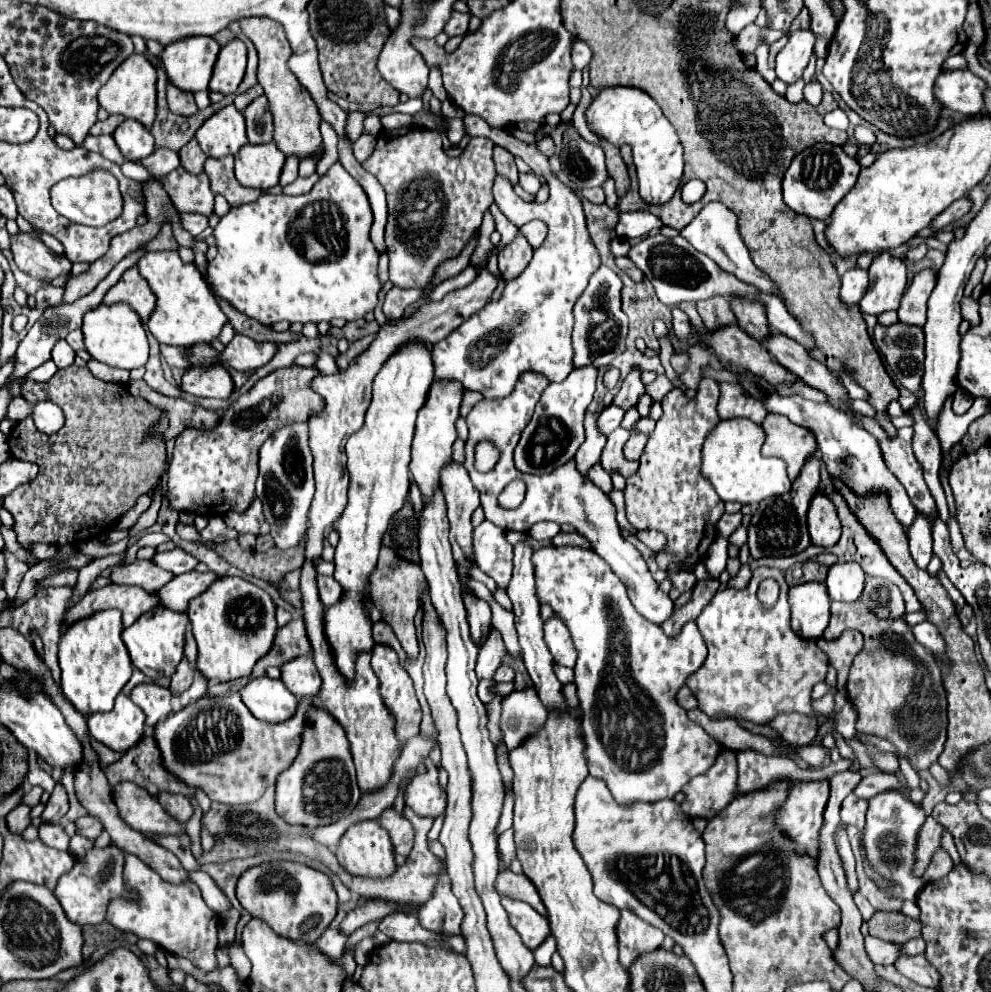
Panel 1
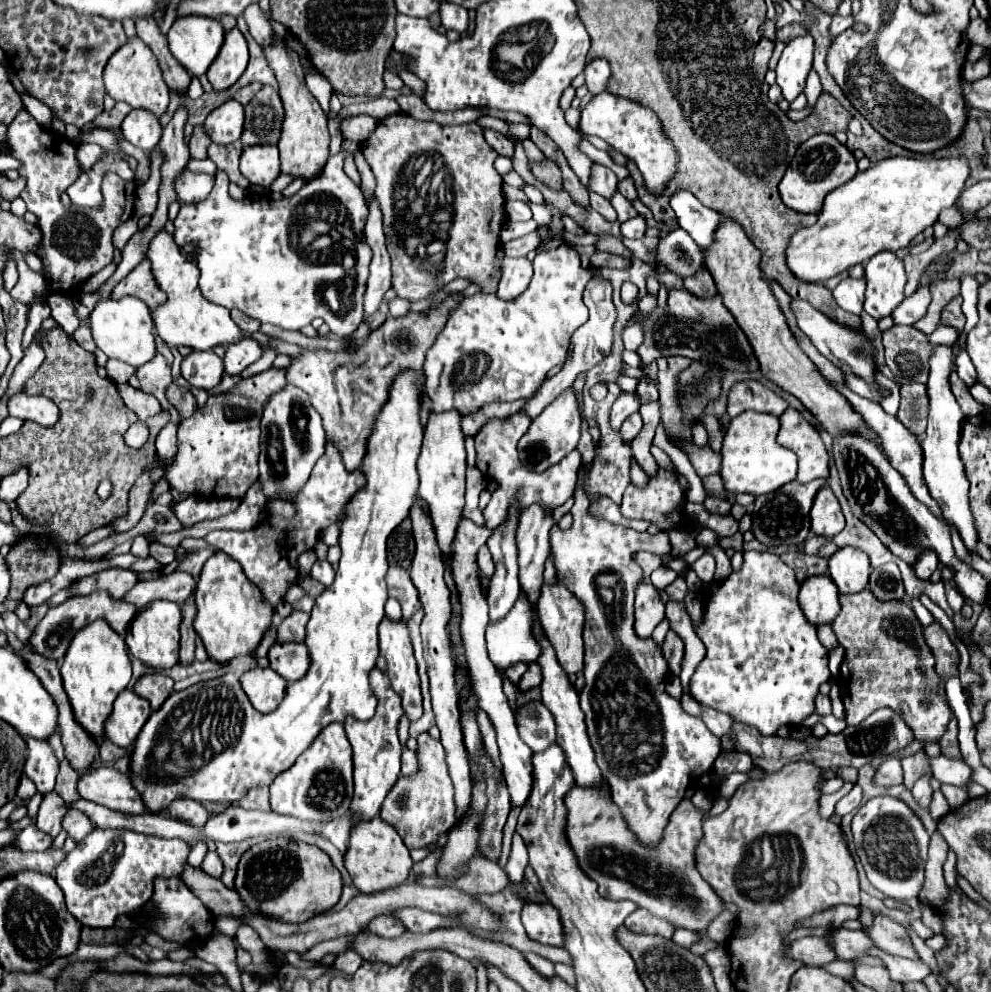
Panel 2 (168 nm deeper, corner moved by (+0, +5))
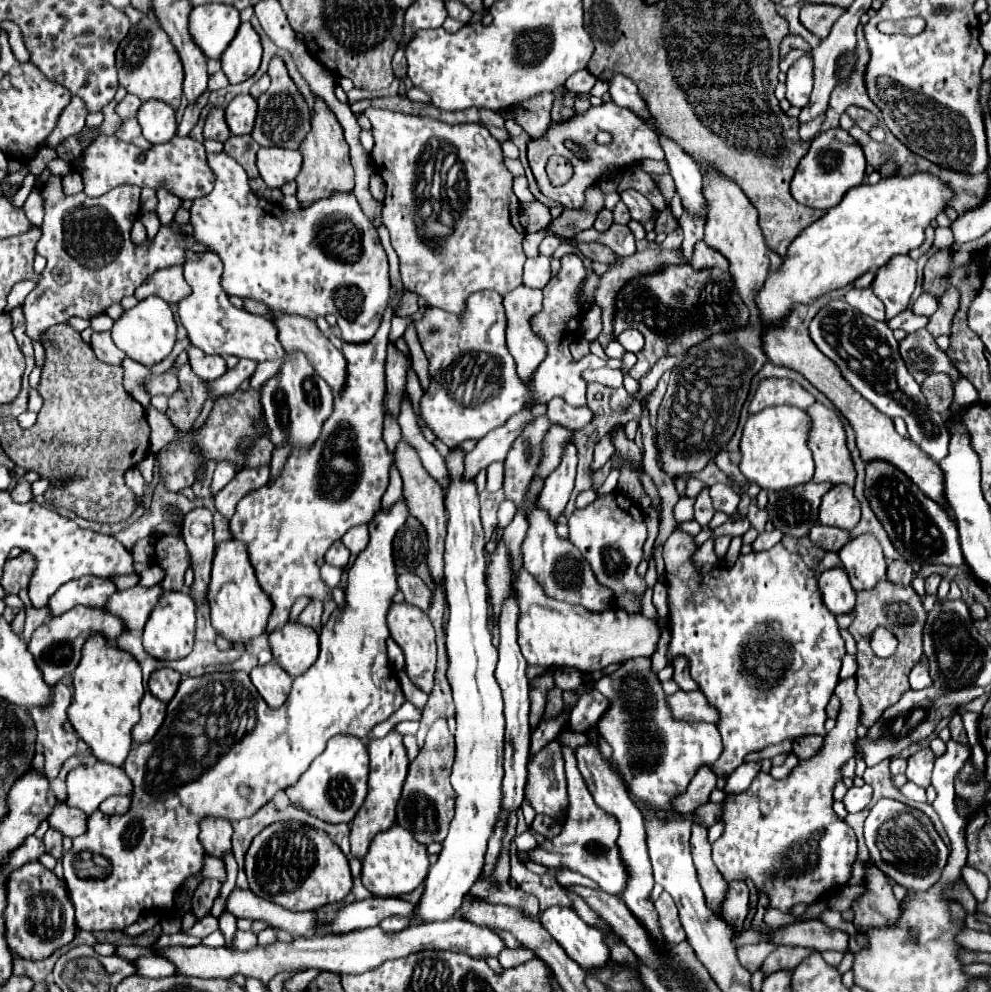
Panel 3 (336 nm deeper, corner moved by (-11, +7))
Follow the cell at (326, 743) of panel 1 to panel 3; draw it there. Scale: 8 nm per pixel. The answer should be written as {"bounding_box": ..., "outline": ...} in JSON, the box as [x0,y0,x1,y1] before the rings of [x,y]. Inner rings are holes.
{"bounding_box":[286,735,368,823],"outline":[[[338,735],[328,741],[324,753],[310,763],[308,771],[286,789],[286,795],[294,807],[304,809],[326,823],[350,823],[364,803],[368,771],[366,745],[358,741],[358,737]]]}

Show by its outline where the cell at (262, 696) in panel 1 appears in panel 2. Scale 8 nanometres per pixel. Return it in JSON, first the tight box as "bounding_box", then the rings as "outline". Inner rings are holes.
{"bounding_box":[241,667,287,713],"outline":[[[255,667],[241,675],[243,691],[247,693],[253,707],[261,713],[271,713],[283,701],[283,693],[287,689],[287,681],[277,675],[273,669]]]}

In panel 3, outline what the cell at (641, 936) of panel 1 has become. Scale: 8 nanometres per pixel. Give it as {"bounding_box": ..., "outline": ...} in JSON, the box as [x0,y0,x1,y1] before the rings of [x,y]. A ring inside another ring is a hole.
{"bounding_box":[654,891,686,943],"outline":[[[662,891],[662,895],[654,901],[654,907],[658,911],[658,923],[662,929],[662,935],[668,943],[680,943],[686,941],[686,933],[682,929],[680,917],[678,917],[678,909],[674,905],[674,899]]]}

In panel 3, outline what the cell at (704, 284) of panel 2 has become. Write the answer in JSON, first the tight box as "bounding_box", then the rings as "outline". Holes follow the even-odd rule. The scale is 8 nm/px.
{"bounding_box":[690,241,728,271],"outline":[[[700,241],[694,249],[694,257],[690,261],[690,265],[694,269],[710,269],[710,267],[720,267],[722,271],[728,271],[728,261],[714,249],[710,249],[708,245],[704,245],[704,241]]]}

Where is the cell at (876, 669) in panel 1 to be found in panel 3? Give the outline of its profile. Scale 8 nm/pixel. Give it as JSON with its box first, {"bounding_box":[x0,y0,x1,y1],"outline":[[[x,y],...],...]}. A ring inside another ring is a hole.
{"bounding_box":[848,579,928,729],"outline":[[[882,579],[874,589],[870,591],[862,591],[856,595],[856,607],[854,607],[854,621],[848,627],[848,631],[852,633],[852,637],[858,643],[858,671],[856,671],[856,681],[858,681],[858,689],[856,695],[860,699],[860,723],[868,729],[870,725],[874,725],[874,721],[890,707],[894,705],[906,691],[910,691],[910,683],[908,683],[908,675],[910,671],[920,663],[926,661],[924,649],[922,649],[922,631],[926,625],[926,617],[928,613],[922,607],[920,597],[916,595],[916,591],[912,587],[902,587],[902,585],[894,585],[886,579]],[[876,627],[886,627],[890,629],[898,643],[898,649],[892,657],[882,659],[876,657],[872,647],[870,647],[870,635]]]}

